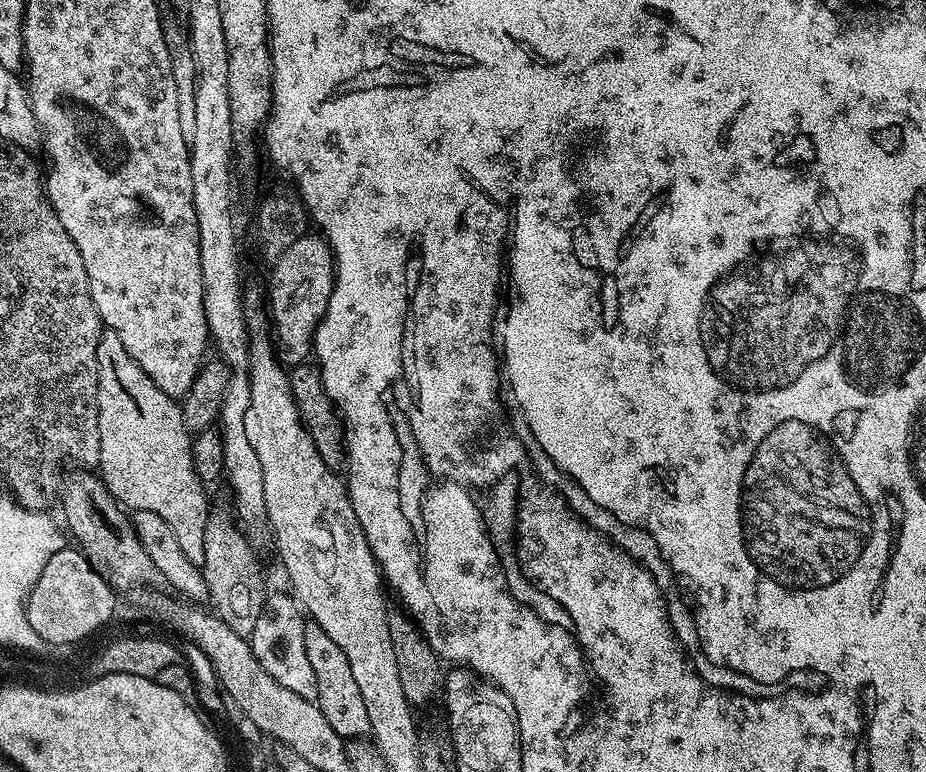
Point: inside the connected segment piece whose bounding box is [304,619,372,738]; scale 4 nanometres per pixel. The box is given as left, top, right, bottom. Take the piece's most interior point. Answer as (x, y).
(337, 695)

